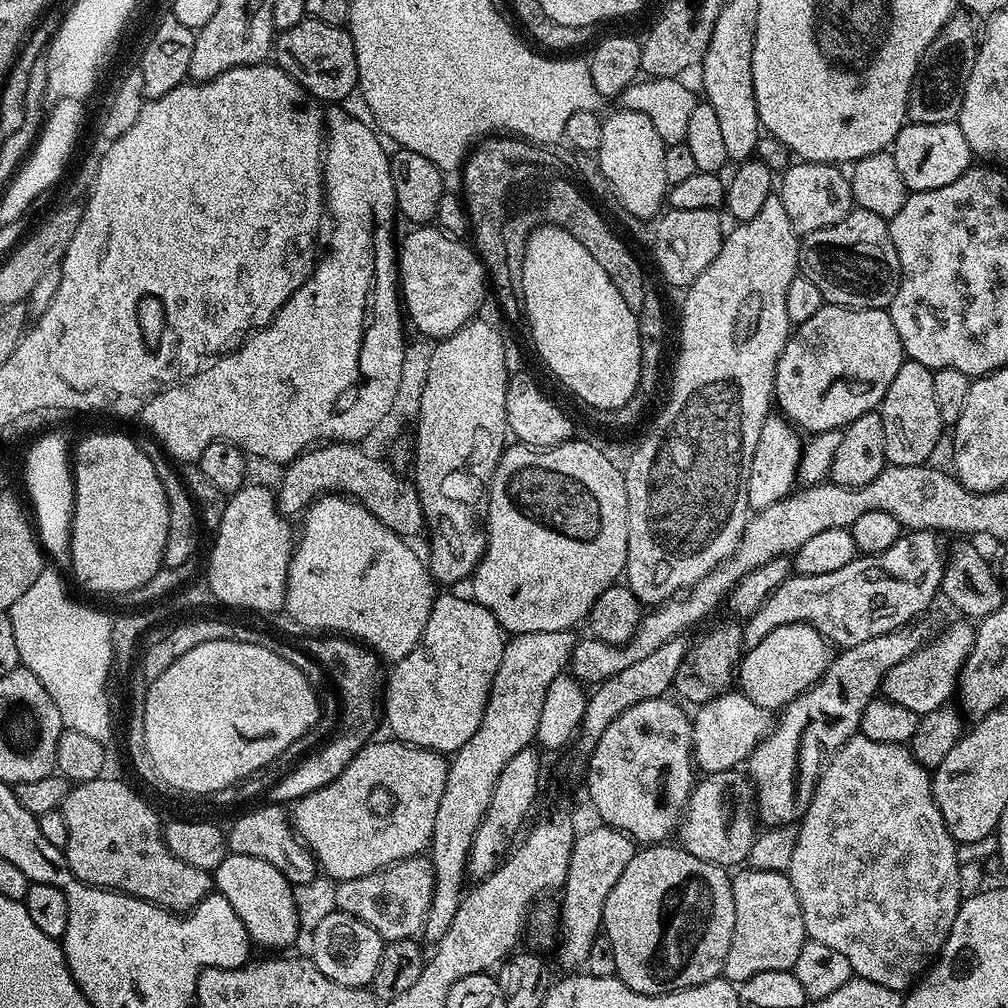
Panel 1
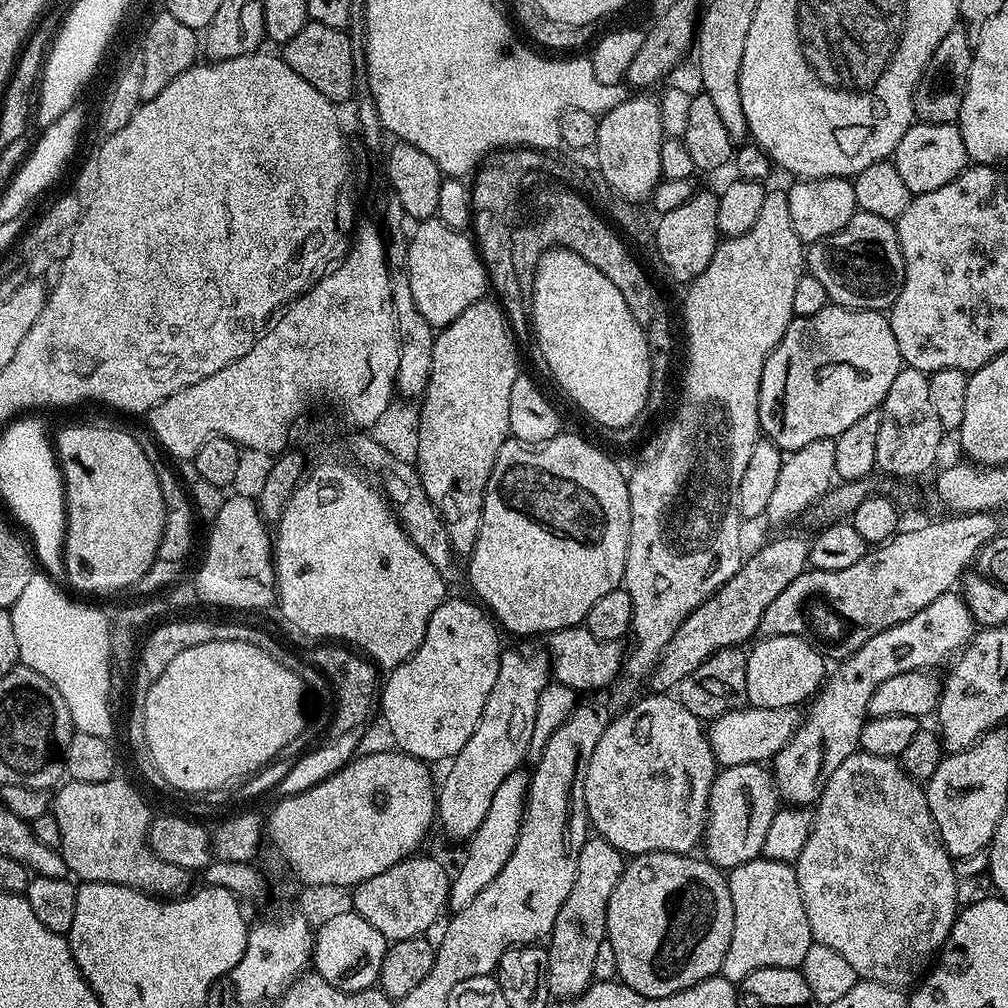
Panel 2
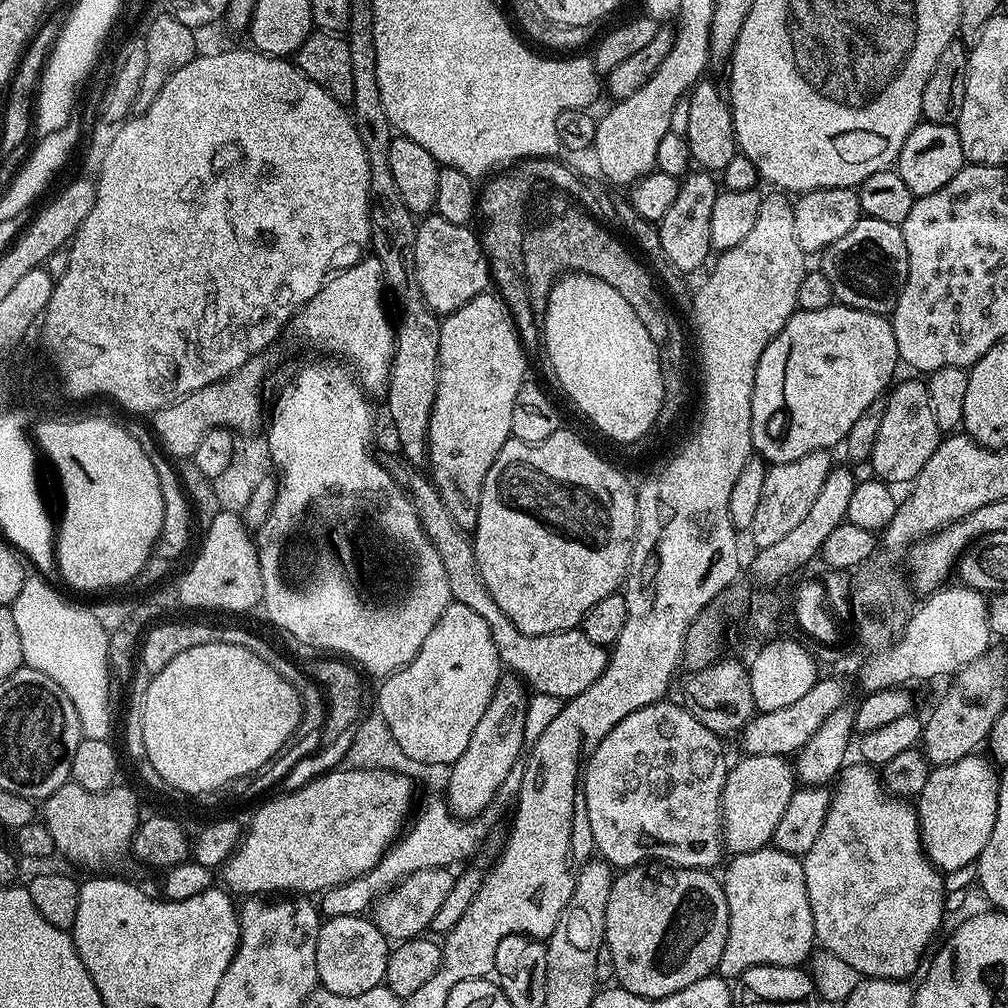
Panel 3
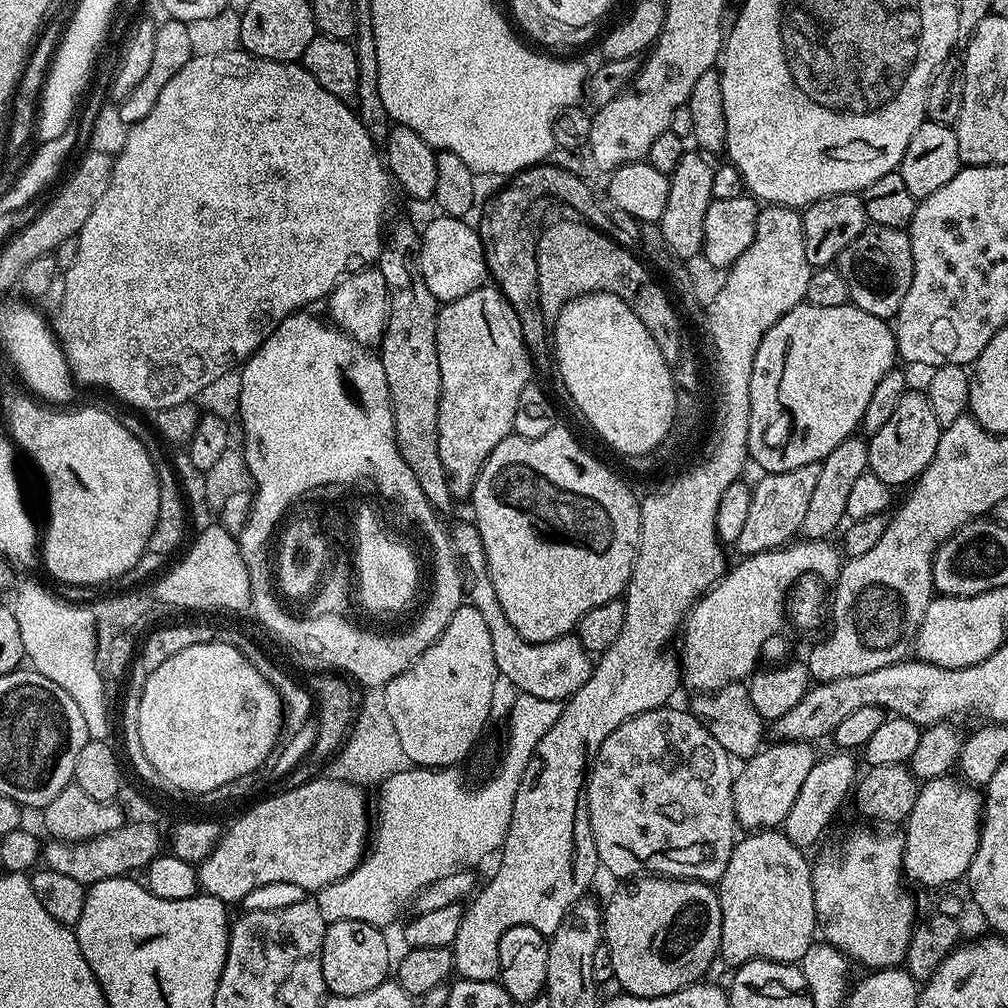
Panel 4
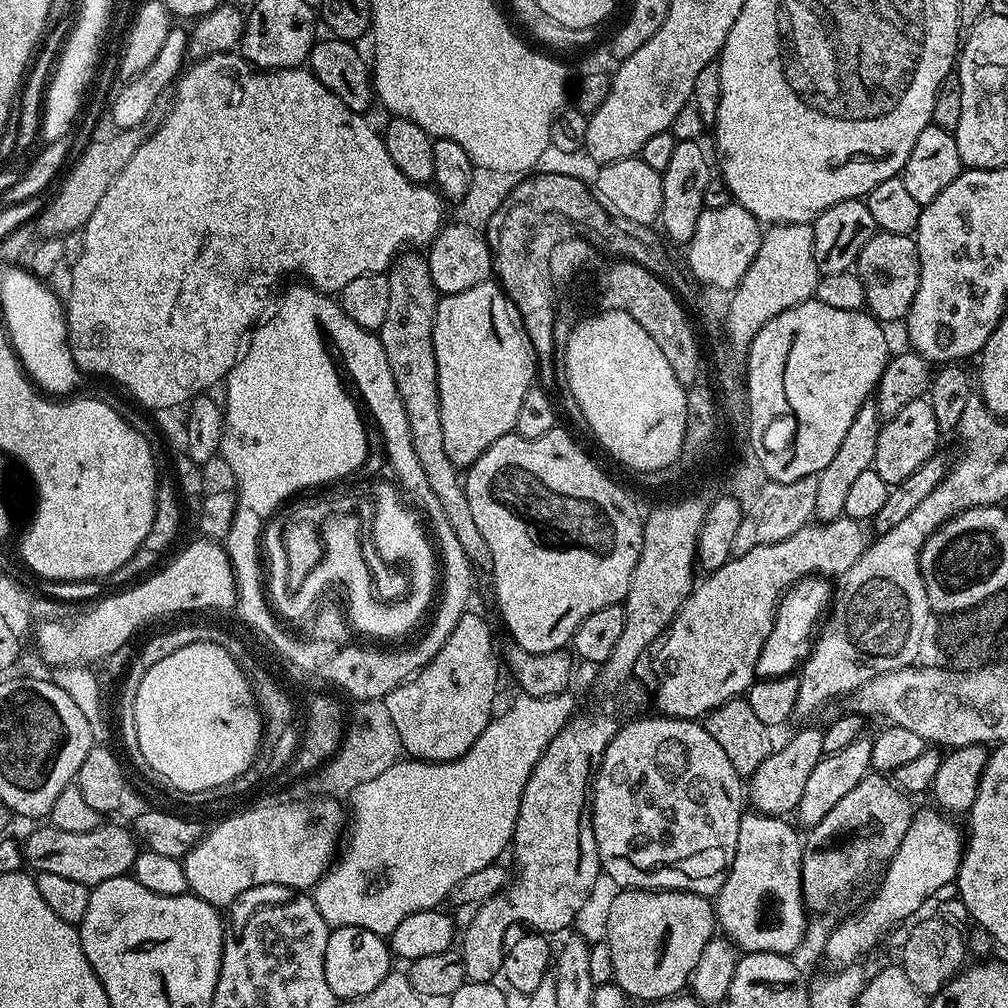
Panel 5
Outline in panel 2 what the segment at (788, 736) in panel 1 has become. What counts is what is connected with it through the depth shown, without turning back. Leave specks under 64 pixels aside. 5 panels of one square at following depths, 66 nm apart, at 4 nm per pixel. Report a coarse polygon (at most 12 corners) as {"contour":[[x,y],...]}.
{"contour":[[963,595],[883,628],[825,679],[770,761],[812,806],[860,748],[870,694],[971,641]]}

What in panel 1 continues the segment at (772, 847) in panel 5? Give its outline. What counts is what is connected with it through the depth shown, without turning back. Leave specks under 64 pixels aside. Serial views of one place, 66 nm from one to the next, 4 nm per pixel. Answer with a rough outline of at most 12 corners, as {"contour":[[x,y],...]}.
{"contour":[[787,874],[732,876],[722,973],[742,985],[787,972],[806,941]]}

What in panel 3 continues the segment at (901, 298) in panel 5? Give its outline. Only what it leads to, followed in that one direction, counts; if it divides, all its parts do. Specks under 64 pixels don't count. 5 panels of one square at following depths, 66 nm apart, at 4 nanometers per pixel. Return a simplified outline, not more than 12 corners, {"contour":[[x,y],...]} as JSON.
{"contour":[[861,215],[819,253],[849,308],[891,313],[906,286],[904,229]]}

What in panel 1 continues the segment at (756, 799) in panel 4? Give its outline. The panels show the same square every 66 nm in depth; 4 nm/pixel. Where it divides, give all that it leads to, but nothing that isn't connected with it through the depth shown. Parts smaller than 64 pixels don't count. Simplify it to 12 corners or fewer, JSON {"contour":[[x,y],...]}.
{"contour":[[743,771],[697,779],[679,847],[743,865],[758,835]]}

